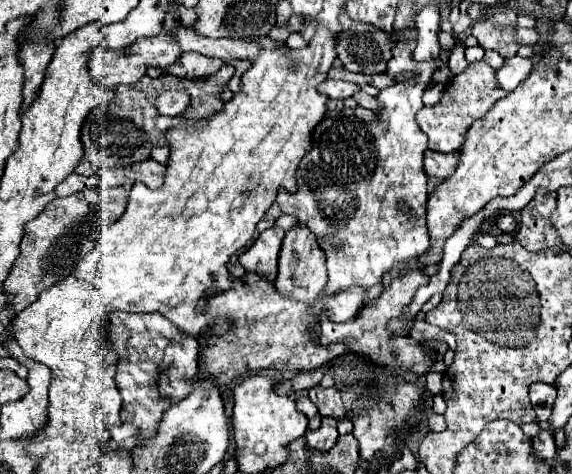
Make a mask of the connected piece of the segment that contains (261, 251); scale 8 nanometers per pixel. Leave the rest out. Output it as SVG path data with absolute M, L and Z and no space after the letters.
M278 227L262 231L254 245L240 255L240 265L246 269L246 273L258 273L266 281L274 283L278 273L278 253L282 239L284 231Z

